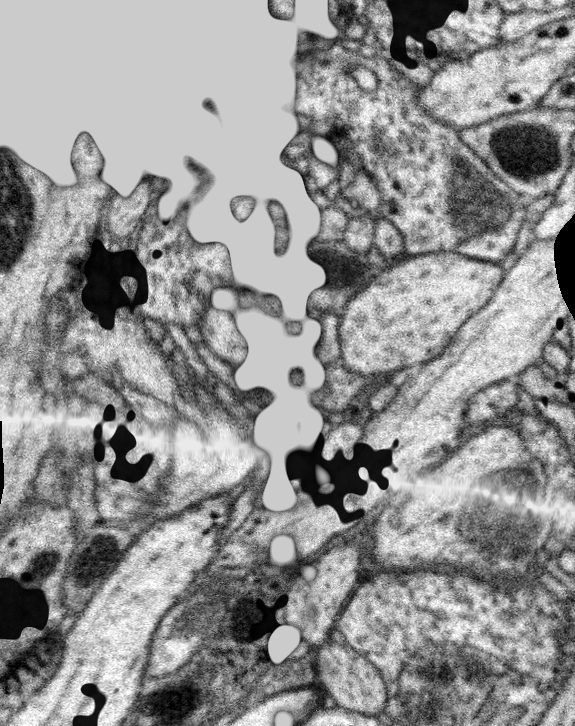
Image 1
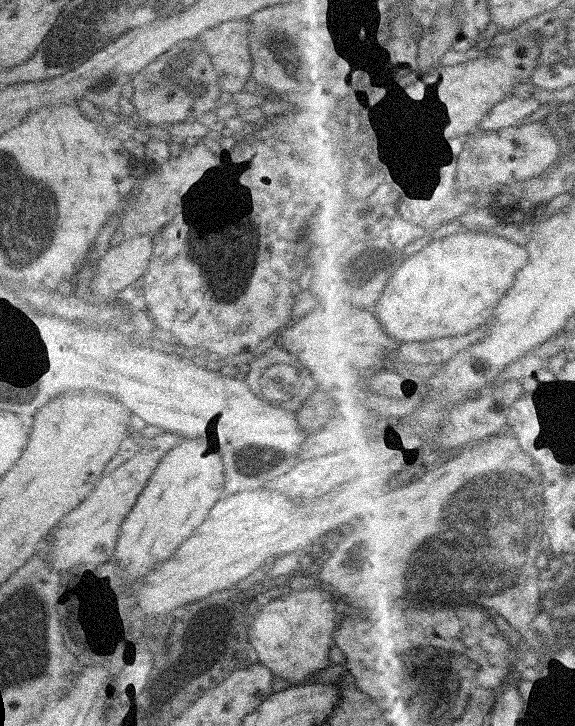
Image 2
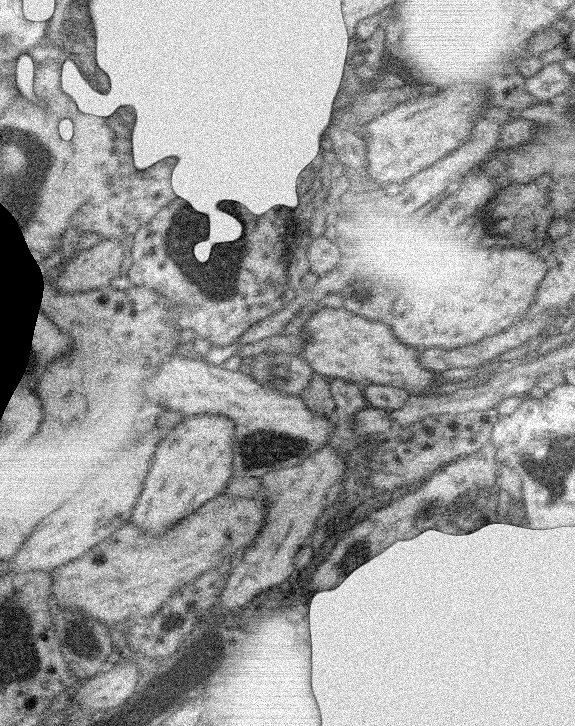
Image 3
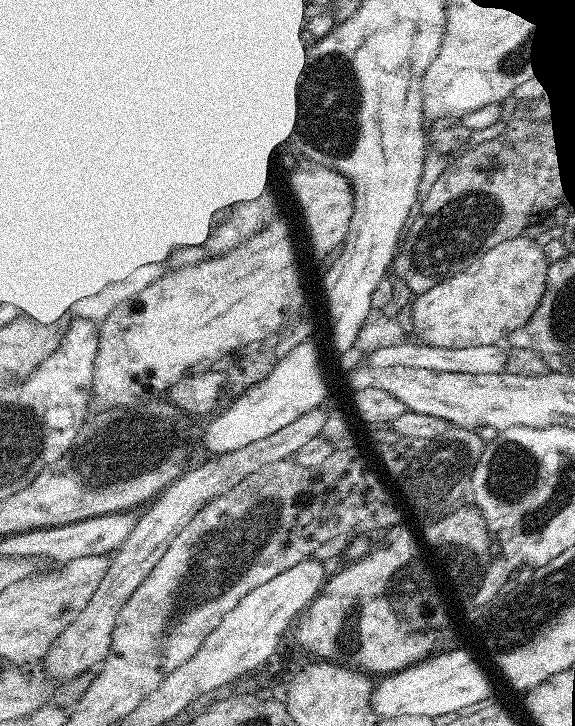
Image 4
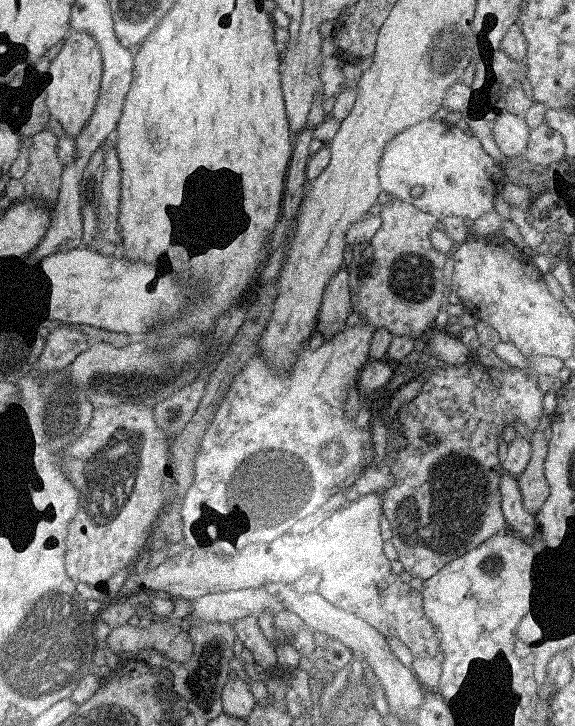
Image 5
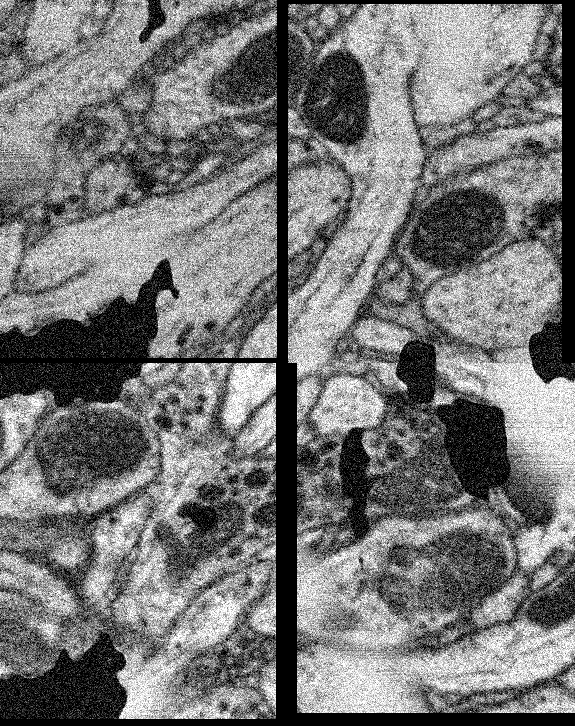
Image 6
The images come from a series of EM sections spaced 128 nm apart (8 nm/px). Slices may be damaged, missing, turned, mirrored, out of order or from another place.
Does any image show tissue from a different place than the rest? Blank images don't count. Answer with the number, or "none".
5

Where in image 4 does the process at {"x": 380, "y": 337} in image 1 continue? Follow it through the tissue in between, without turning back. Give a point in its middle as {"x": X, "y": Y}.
{"x": 499, "y": 293}

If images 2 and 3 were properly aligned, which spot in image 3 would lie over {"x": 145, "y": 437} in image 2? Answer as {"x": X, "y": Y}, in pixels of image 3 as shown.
{"x": 147, "y": 421}

